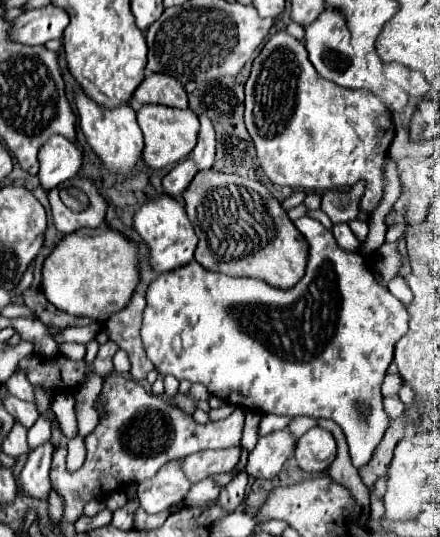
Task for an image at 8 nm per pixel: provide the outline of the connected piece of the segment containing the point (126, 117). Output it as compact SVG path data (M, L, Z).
M81 91L75 93L75 105L79 111L79 125L81 131L89 143L89 147L93 149L93 153L101 159L103 167L109 173L115 175L127 175L135 169L137 161L143 155L143 133L135 121L135 111L131 109L131 105L123 105L117 109L103 109L97 103L93 103L87 95L83 95Z

